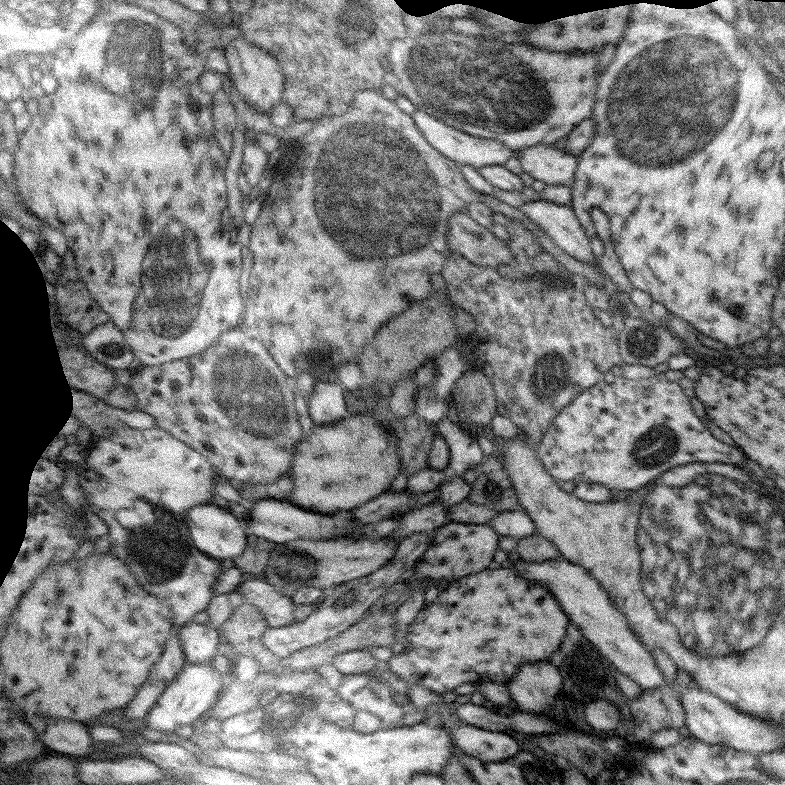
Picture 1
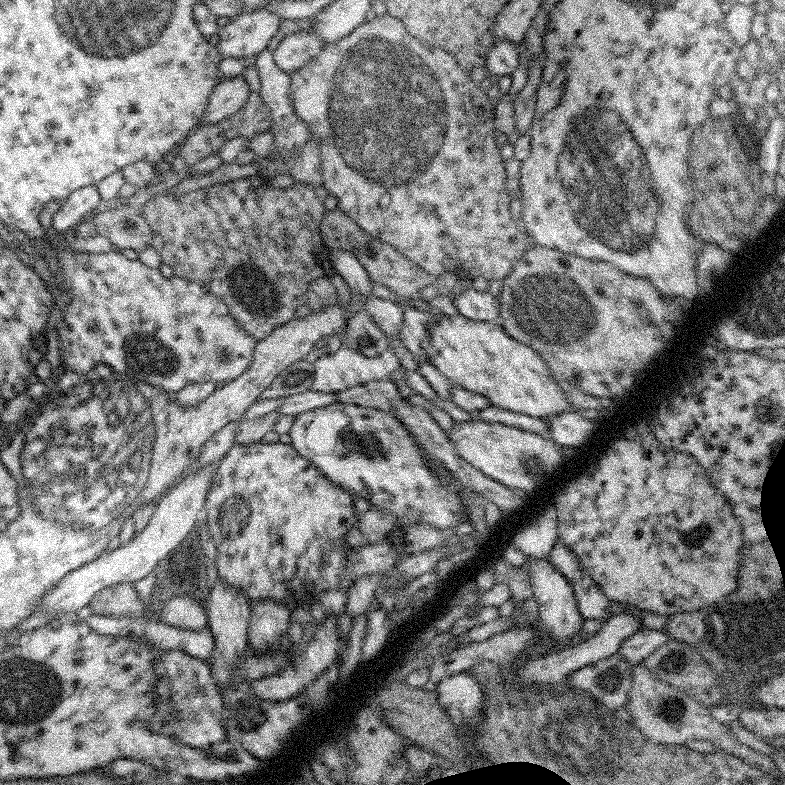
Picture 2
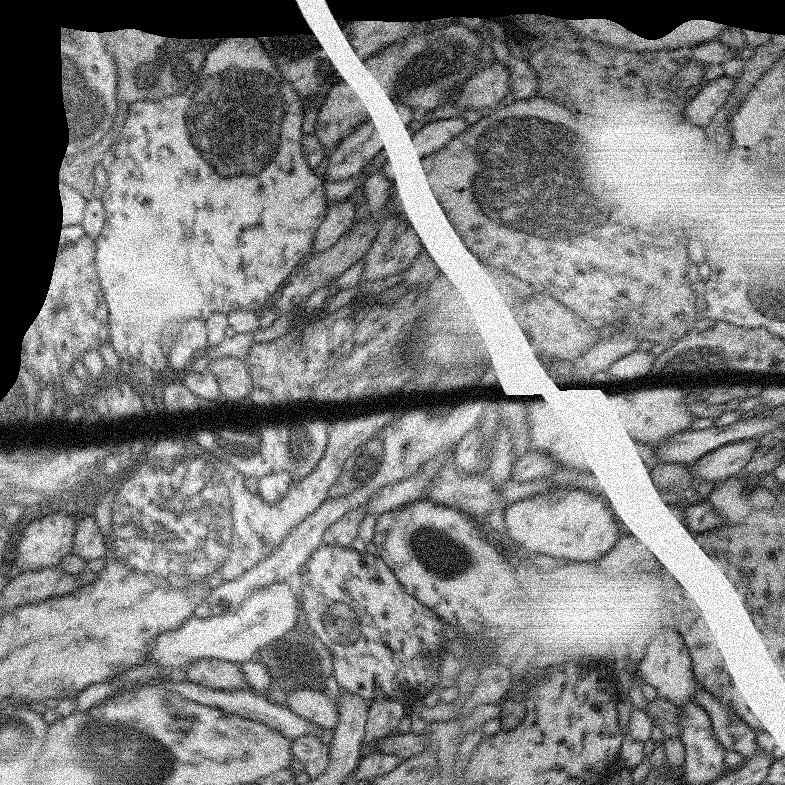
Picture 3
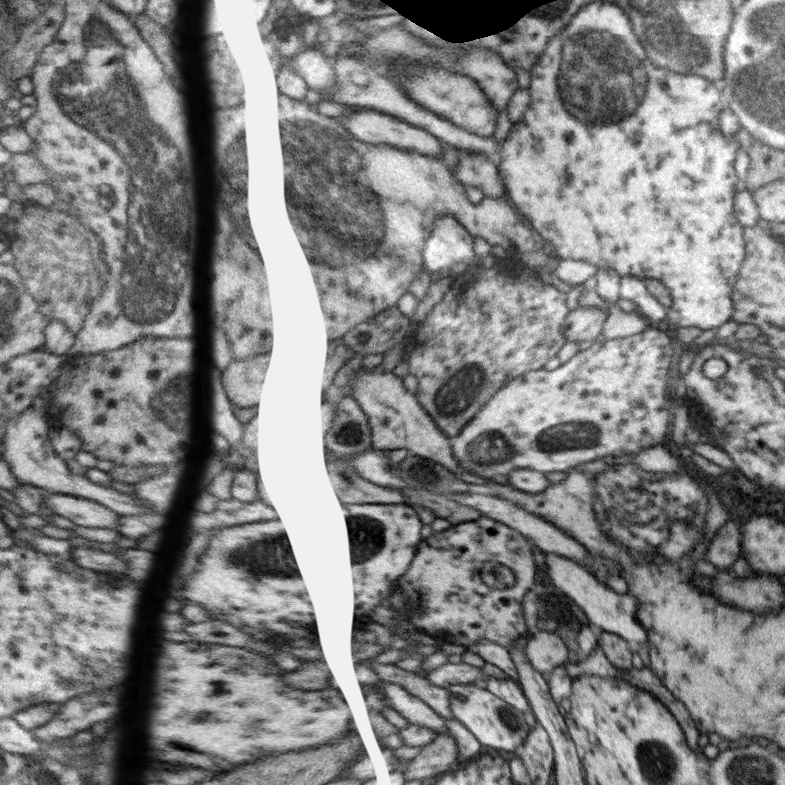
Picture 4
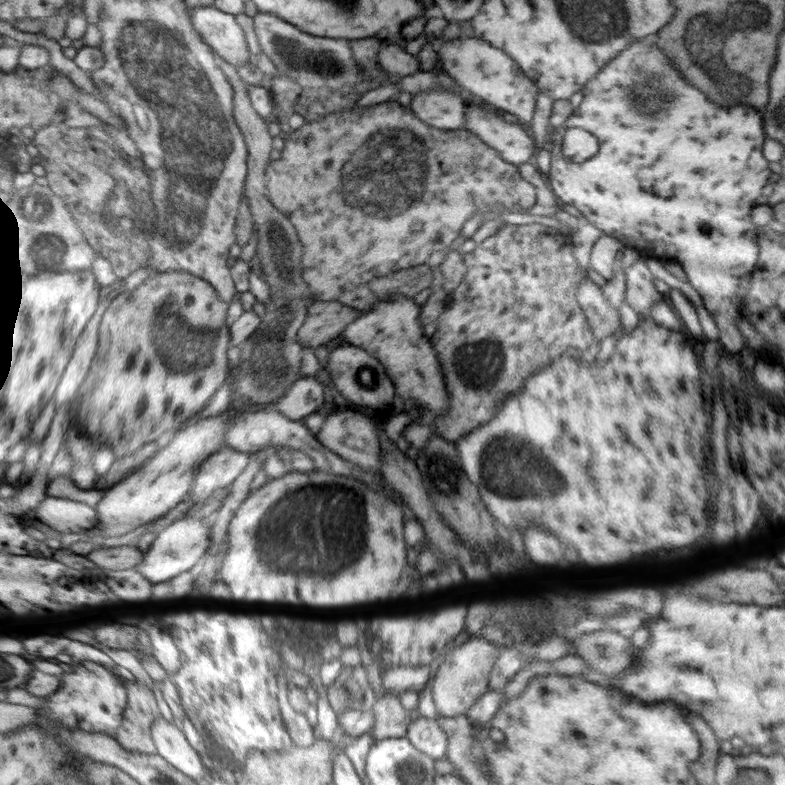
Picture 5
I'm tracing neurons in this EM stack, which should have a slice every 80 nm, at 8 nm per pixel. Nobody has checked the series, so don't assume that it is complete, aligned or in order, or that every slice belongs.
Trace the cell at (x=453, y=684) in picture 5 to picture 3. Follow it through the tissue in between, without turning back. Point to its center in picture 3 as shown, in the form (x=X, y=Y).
(x=320, y=709)

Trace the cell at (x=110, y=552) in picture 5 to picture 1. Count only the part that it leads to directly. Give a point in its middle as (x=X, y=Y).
(x=280, y=607)

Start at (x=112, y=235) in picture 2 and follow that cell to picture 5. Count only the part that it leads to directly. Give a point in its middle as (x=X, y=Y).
(x=598, y=315)

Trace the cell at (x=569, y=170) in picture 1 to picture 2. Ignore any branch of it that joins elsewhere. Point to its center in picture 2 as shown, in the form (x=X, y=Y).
(x=247, y=35)

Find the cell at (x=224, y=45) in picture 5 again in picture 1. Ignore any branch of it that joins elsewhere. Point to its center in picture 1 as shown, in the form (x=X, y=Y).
(x=259, y=76)

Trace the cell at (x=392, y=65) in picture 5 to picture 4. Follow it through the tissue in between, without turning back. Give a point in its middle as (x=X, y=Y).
(x=314, y=69)

